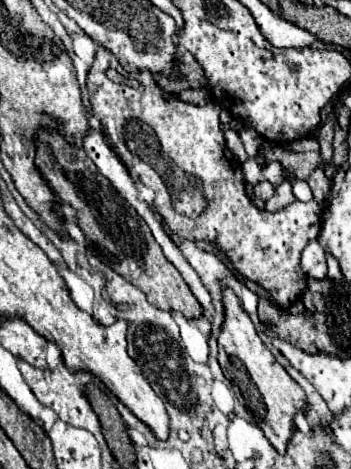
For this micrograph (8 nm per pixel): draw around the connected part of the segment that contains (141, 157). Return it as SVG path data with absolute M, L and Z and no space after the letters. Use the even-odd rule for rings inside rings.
M100 48L100 52L96 54L96 60L94 60L94 64L92 64L90 72L88 72L88 92L90 92L92 112L94 112L94 116L100 120L100 124L104 126L104 136L106 136L106 140L114 146L116 154L118 154L120 160L130 168L130 172L136 174L138 180L140 180L144 186L148 186L148 188L154 190L156 198L154 198L152 204L154 204L154 208L160 212L160 216L164 218L164 224L166 224L174 234L184 236L186 240L206 240L206 242L214 242L214 244L218 244L218 246L224 250L224 254L230 258L230 262L232 262L232 266L234 266L234 270L236 270L238 276L242 276L242 278L246 278L246 280L252 280L252 282L260 284L264 290L268 290L270 296L272 296L272 300L274 300L280 308L290 308L290 306L304 294L304 290L306 290L306 274L304 274L302 268L300 268L300 254L302 254L304 246L306 246L310 240L314 240L314 238L318 236L318 230L320 230L320 212L322 212L322 208L318 206L318 202L312 200L312 202L308 202L308 204L302 204L302 202L296 200L294 204L290 204L288 208L284 208L284 210L280 210L280 212L258 210L258 208L248 200L248 196L246 196L246 192L244 192L244 174L242 174L242 168L240 168L238 160L236 160L236 158L232 156L232 152L226 148L224 134L222 134L220 124L218 124L218 114L220 114L218 104L216 104L216 102L208 102L204 108L202 108L202 106L186 104L186 102L182 102L178 96L166 94L166 92L154 82L154 78L152 78L150 72L142 72L142 74L126 74L126 72L122 70L122 66L118 64L118 60L114 58L114 54L112 54L110 50L106 50L106 48ZM106 68L114 68L114 70L118 70L120 74L124 74L124 76L136 80L138 86L134 88L134 86L114 84L114 82L106 76Z

